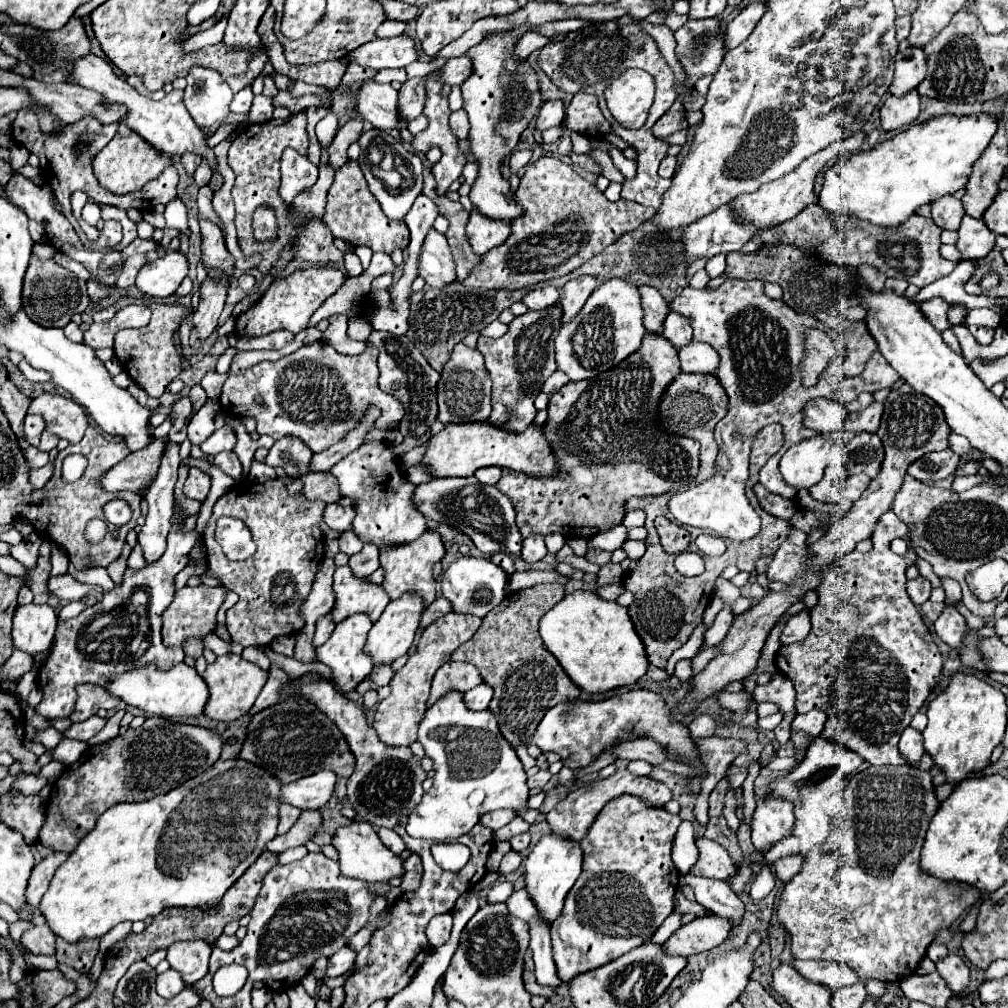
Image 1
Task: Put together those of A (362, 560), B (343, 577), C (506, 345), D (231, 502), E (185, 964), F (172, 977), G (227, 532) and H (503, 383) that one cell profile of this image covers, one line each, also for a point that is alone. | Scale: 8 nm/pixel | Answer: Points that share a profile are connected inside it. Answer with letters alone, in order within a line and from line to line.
A
B
C H
D
E
F
G

